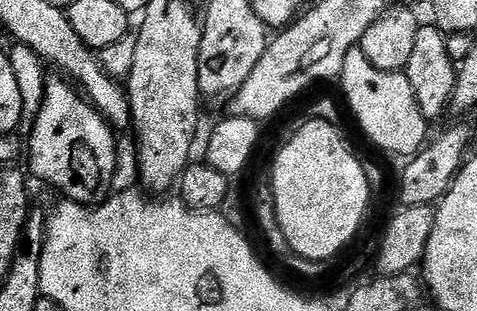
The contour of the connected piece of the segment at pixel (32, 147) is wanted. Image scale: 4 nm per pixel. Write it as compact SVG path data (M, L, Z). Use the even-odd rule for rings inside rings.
M49 78L43 84L43 103L33 122L32 134L26 139L28 159L32 162L33 173L54 190L61 191L64 199L99 205L113 190L117 132L109 127L108 120L100 116L87 98L67 78L64 79Z

